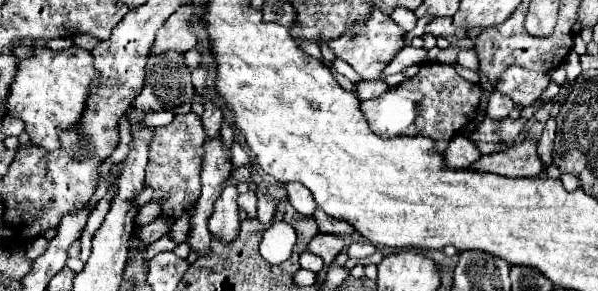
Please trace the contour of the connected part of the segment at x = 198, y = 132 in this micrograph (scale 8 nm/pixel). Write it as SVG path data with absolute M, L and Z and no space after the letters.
M193 112L177 114L171 124L155 128L155 136L149 146L145 184L155 190L153 198L163 198L163 196L167 198L167 202L163 202L163 212L173 218L179 218L181 212L187 208L187 204L195 202L201 194L199 172L203 162L203 142L205 142L203 122Z

